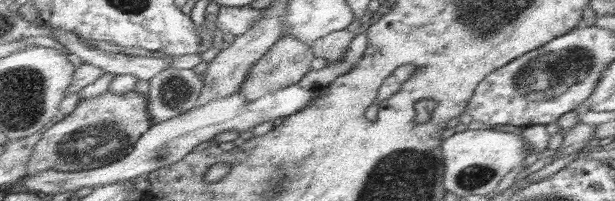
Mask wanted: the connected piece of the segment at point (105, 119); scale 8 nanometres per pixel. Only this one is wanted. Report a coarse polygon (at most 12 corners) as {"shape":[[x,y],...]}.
{"shape":[[137,91],[82,99],[27,163],[89,171],[133,152],[151,127]]}

